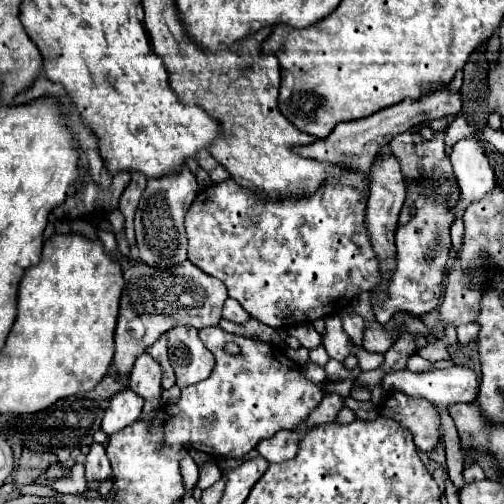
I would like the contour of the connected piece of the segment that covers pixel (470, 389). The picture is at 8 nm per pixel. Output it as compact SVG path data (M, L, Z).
M449 367L449 369L431 369L431 371L423 371L423 373L413 373L409 369L401 369L401 371L391 371L385 373L381 379L381 387L385 391L393 391L393 393L405 393L409 397L423 397L429 403L437 405L439 409L447 411L449 405L455 403L471 403L477 397L477 377L473 373L473 369L467 367Z

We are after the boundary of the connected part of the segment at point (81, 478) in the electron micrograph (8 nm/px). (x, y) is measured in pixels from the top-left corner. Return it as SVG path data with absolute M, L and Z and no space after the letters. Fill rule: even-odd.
M77 463L73 467L73 471L71 471L69 477L49 483L49 487L53 487L59 493L69 493L69 495L83 493L85 491L85 465L83 463Z

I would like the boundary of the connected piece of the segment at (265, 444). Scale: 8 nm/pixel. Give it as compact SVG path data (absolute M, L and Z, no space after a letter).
M301 427L295 433L293 431L279 431L279 433L275 433L275 437L259 441L257 453L261 457L265 457L269 463L287 461L297 453L297 441L305 431L307 431L307 427Z

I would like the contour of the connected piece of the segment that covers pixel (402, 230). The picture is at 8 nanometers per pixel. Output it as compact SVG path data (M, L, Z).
M409 185L407 201L399 215L397 225L397 269L393 273L391 283L387 285L385 293L389 293L389 299L395 301L397 307L403 311L413 313L415 317L425 317L431 309L439 305L441 297L441 283L447 269L449 259L449 227L453 223L453 209L443 209L441 201L431 201L425 197L423 185Z

